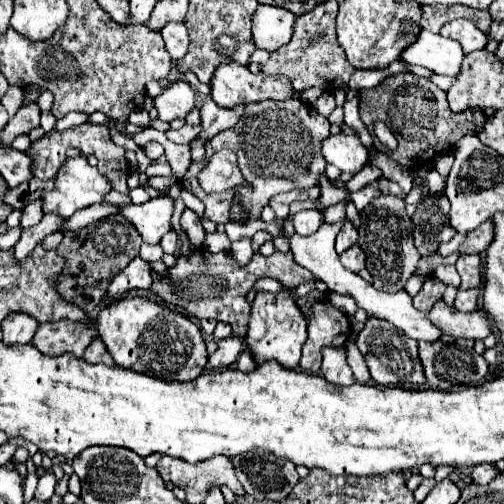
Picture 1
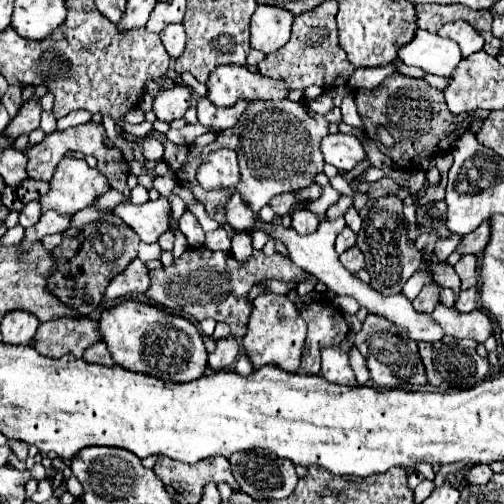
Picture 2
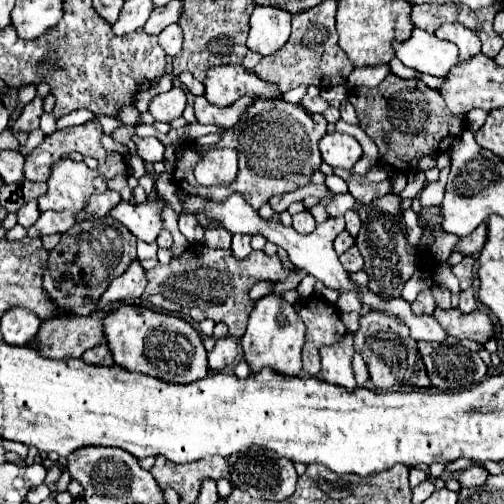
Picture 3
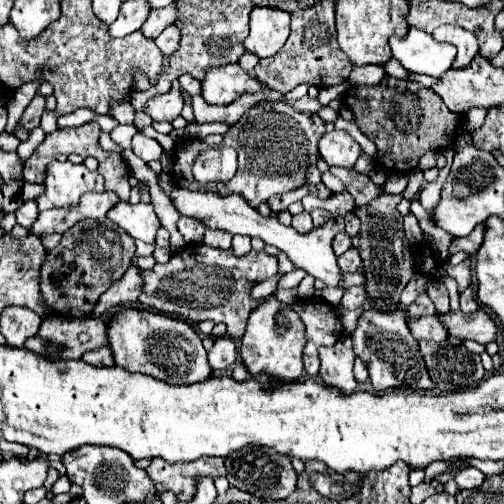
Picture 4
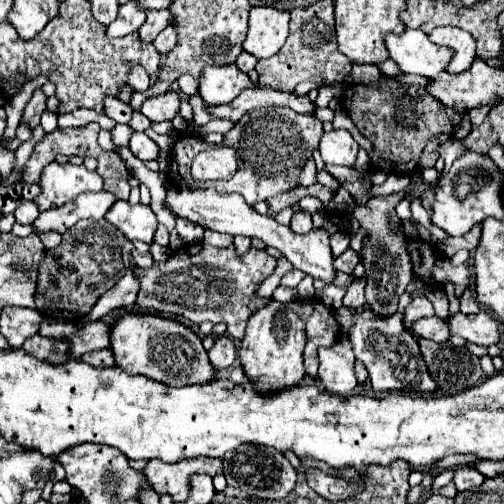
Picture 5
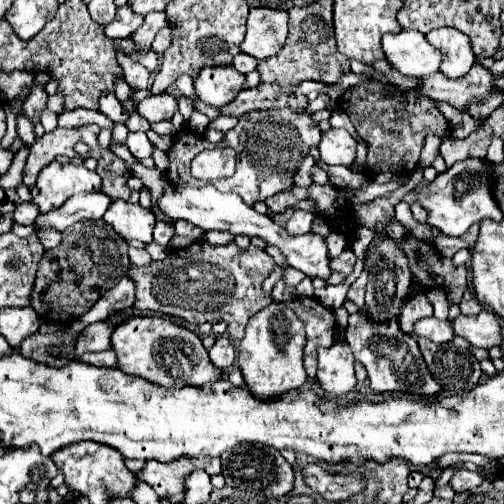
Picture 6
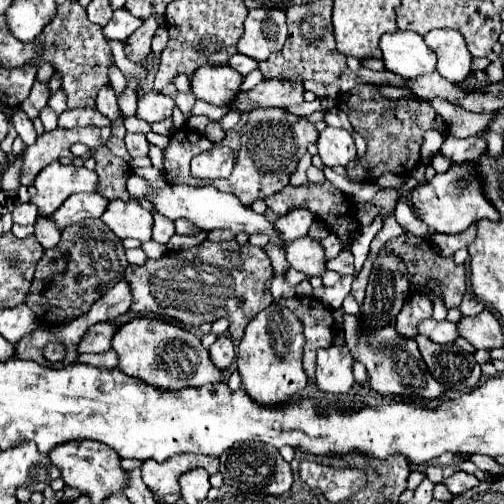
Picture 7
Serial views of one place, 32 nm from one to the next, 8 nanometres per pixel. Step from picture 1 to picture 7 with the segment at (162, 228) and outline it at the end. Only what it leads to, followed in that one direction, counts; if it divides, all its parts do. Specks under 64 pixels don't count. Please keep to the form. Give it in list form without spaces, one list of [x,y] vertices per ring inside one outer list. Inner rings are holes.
[[[110,200],[102,222],[120,238],[136,238],[148,242],[152,238],[152,212],[144,210],[138,202]]]

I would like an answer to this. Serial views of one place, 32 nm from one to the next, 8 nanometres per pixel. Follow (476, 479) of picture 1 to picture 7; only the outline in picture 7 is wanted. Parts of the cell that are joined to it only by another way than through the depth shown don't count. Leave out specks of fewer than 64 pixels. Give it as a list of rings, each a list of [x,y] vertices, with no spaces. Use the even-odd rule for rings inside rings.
[[[456,472],[456,474],[452,474],[450,478],[444,480],[444,486],[446,486],[448,492],[452,492],[454,496],[462,494],[464,490],[474,488],[476,484],[478,484],[478,480],[476,480],[474,476],[470,476],[470,474],[466,474],[466,472]]]

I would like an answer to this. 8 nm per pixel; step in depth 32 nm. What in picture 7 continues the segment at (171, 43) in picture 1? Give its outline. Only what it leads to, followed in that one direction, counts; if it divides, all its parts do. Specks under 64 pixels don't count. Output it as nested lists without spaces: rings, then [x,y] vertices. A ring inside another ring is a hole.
[[[160,26],[160,28],[156,30],[154,38],[152,38],[152,52],[154,52],[156,56],[162,54],[162,50],[166,48],[166,44],[168,44],[168,32],[166,32],[164,26]]]

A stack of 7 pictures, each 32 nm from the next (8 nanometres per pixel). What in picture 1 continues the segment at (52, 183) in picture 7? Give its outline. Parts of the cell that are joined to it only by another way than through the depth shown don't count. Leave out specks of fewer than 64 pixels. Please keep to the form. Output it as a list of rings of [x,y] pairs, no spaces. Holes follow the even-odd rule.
[[[66,158],[54,178],[54,190],[42,198],[44,212],[56,212],[62,218],[72,216],[76,210],[102,202],[112,190],[108,178],[92,168],[86,158]]]

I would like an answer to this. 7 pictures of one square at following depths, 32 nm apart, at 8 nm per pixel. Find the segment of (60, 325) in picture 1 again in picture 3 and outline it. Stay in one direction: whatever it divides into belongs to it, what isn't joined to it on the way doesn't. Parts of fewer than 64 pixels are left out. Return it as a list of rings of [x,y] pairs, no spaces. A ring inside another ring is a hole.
[[[54,316],[40,324],[40,330],[36,334],[36,340],[40,342],[40,354],[46,358],[82,358],[82,354],[100,342],[104,344],[104,330],[102,330],[102,318],[96,316]]]

